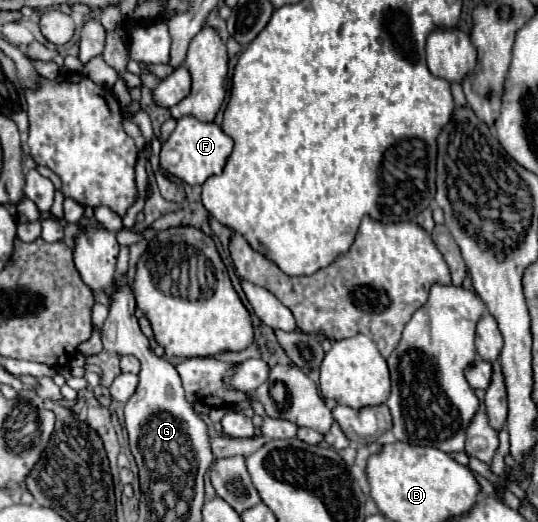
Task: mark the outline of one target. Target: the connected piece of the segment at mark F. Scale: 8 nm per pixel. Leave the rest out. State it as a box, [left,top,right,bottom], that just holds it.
[160,116,232,186]

